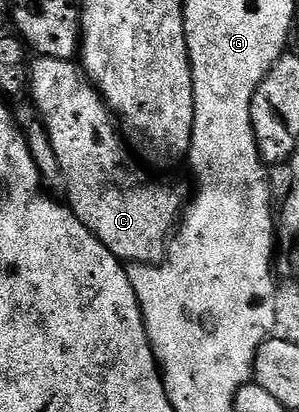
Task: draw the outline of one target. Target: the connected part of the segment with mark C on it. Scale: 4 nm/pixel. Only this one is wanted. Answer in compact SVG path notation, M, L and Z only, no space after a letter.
M37 57L30 66L30 98L44 120L44 126L50 136L50 144L54 144L54 156L58 156L58 168L64 177L63 189L68 190L66 204L74 212L74 216L78 216L78 220L82 220L82 224L86 224L86 228L90 228L92 235L121 262L125 264L155 264L164 261L164 256L168 252L169 241L177 229L182 211L185 209L186 197L184 198L183 192L178 187L171 186L168 182L155 182L154 179L147 178L146 175L139 174L138 171L131 170L128 167L128 150L124 147L123 140L120 139L120 134L122 135L121 127L114 121L104 99L100 97L96 87L88 81L88 76L83 69L75 61L67 62L66 60Z

